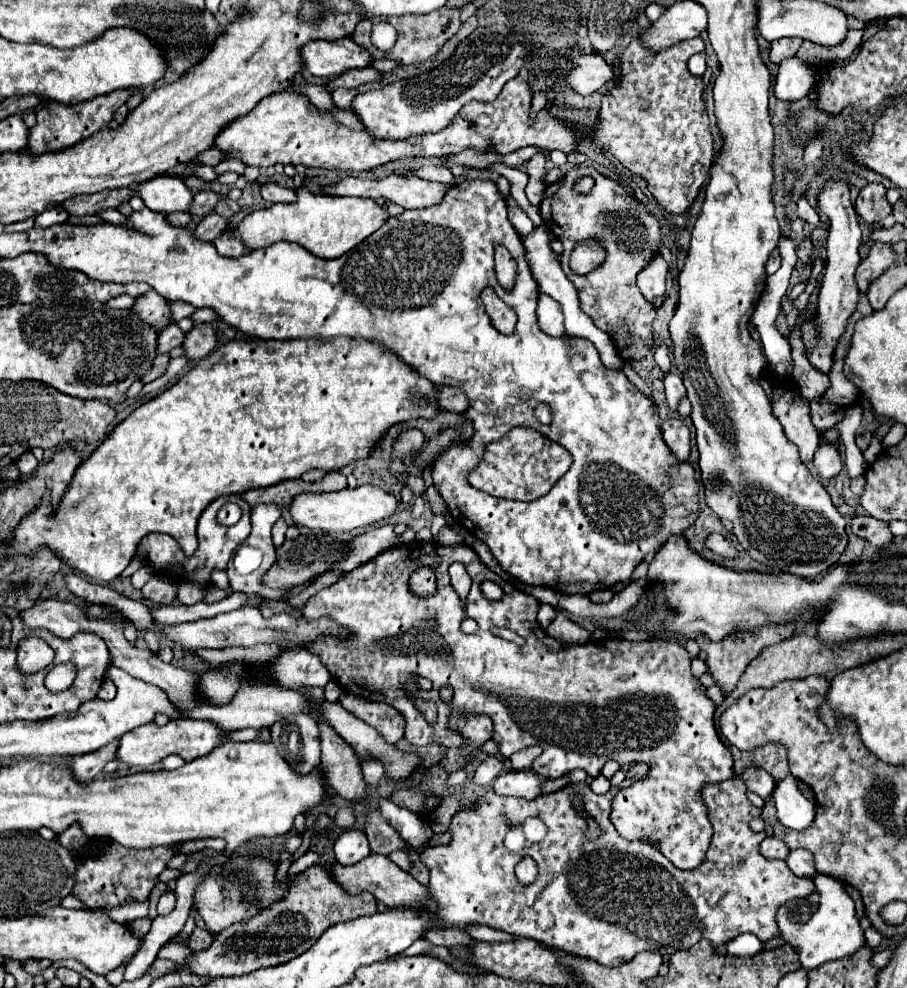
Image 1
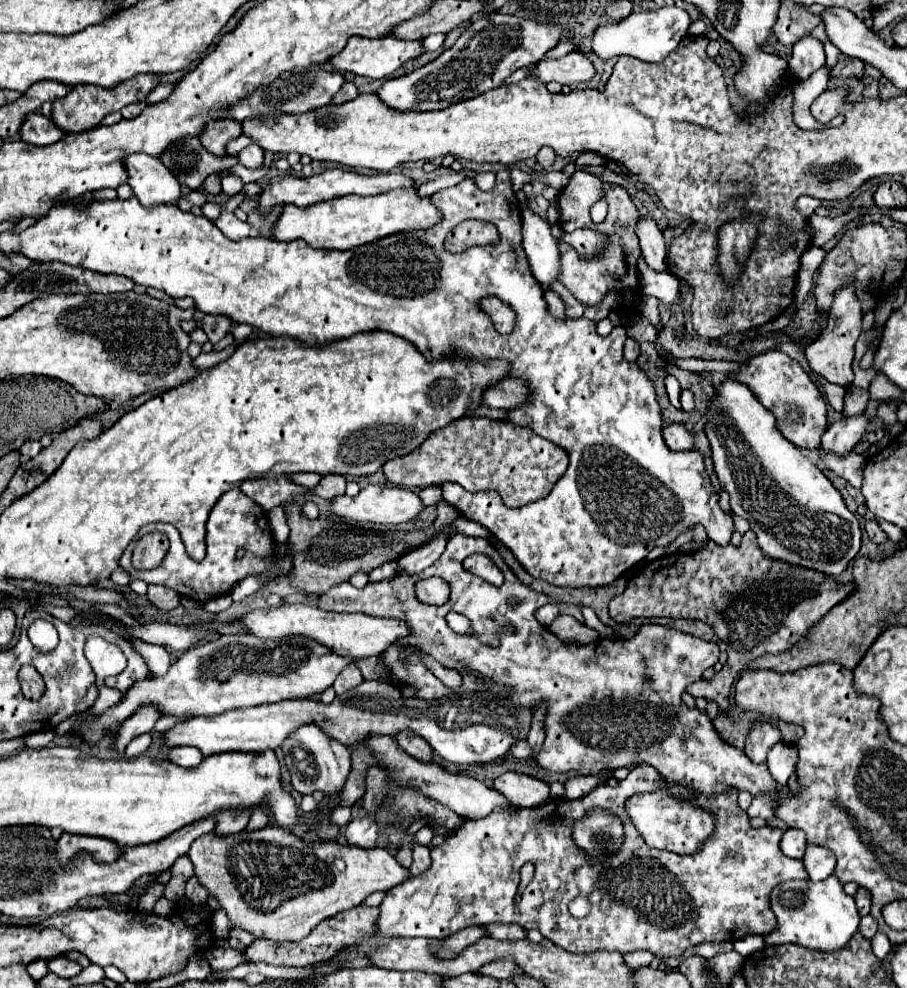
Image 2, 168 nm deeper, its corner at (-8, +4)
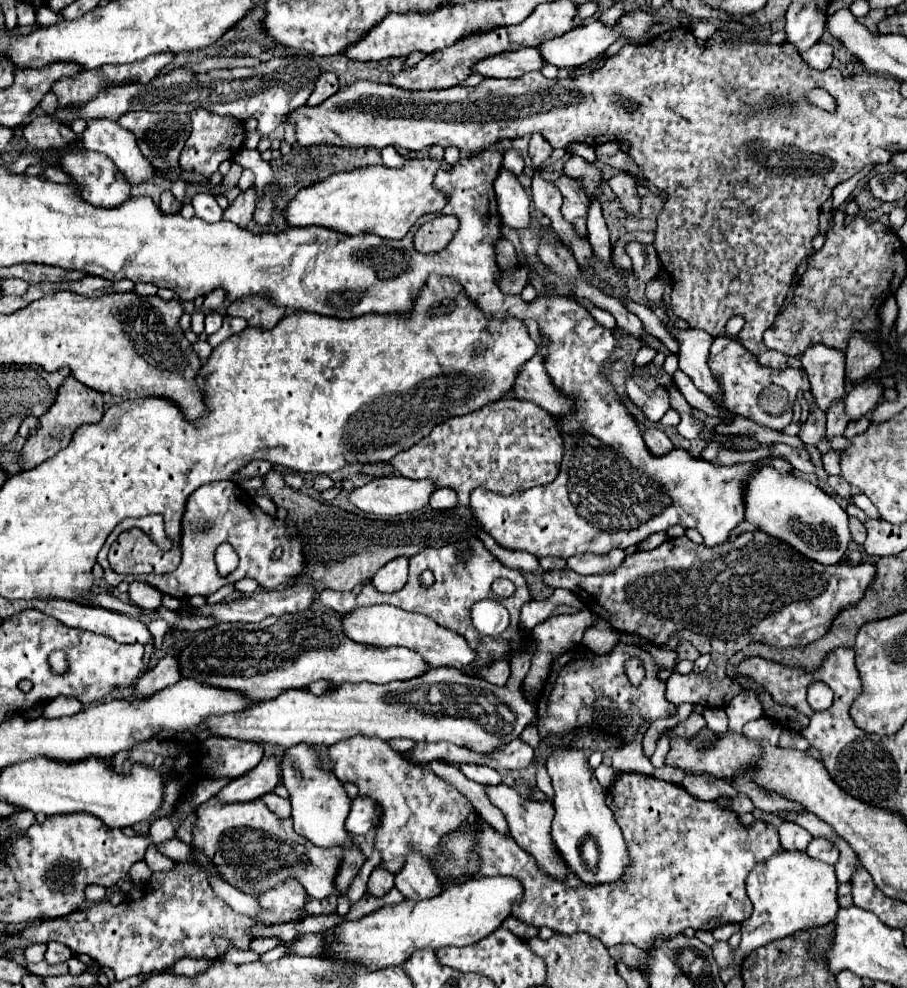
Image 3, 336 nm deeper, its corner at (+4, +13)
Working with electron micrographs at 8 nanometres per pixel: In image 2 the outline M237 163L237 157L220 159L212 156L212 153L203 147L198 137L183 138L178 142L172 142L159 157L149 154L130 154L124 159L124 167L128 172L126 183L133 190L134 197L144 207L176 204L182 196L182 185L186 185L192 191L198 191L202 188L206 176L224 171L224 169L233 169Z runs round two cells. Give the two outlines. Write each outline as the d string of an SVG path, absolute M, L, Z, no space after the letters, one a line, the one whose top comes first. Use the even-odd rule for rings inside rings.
M198 137L172 142L158 159L173 175L176 175L179 184L186 185L192 191L202 188L206 176L224 169L233 169L238 163L237 157L220 159L212 156L212 153L203 147Z
M130 154L124 159L128 172L126 183L144 207L176 204L181 198L181 184L158 157Z

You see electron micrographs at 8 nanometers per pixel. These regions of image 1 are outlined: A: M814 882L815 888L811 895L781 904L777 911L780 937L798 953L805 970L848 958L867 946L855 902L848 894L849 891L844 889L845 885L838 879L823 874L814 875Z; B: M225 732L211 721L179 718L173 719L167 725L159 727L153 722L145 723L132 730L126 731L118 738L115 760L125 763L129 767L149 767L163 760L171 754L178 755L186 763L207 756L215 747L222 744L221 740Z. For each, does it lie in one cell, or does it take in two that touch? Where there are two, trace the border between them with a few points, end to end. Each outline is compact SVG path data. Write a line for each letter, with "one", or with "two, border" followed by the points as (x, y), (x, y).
A: one
B: one

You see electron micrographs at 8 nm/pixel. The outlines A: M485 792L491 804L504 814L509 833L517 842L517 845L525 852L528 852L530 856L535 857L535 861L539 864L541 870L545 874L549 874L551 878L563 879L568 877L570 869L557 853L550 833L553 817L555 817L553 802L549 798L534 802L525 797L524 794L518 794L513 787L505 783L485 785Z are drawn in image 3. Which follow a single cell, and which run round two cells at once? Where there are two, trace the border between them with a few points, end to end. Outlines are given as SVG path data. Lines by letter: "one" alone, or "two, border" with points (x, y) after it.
A: one

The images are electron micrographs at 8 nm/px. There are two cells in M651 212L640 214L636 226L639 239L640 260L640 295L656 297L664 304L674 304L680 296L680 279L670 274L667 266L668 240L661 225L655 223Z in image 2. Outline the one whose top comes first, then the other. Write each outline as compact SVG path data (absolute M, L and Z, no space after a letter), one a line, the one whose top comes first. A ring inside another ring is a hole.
M651 212L640 214L640 219L636 226L636 234L639 239L640 253L643 260L653 271L666 271L668 240L665 238L661 225L655 223L655 219L651 217Z
M640 256L638 262L638 272L640 272L640 295L656 297L664 304L674 304L680 296L680 279L666 271L653 271L647 262Z

